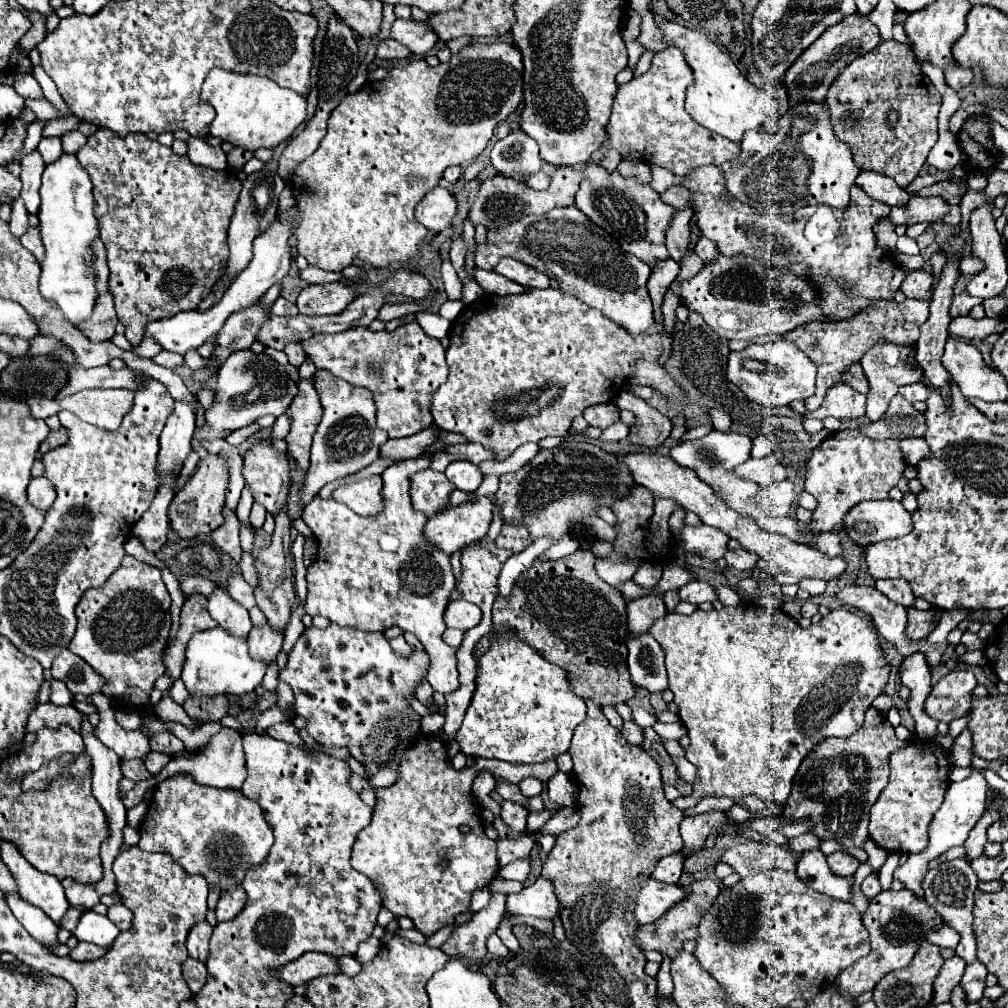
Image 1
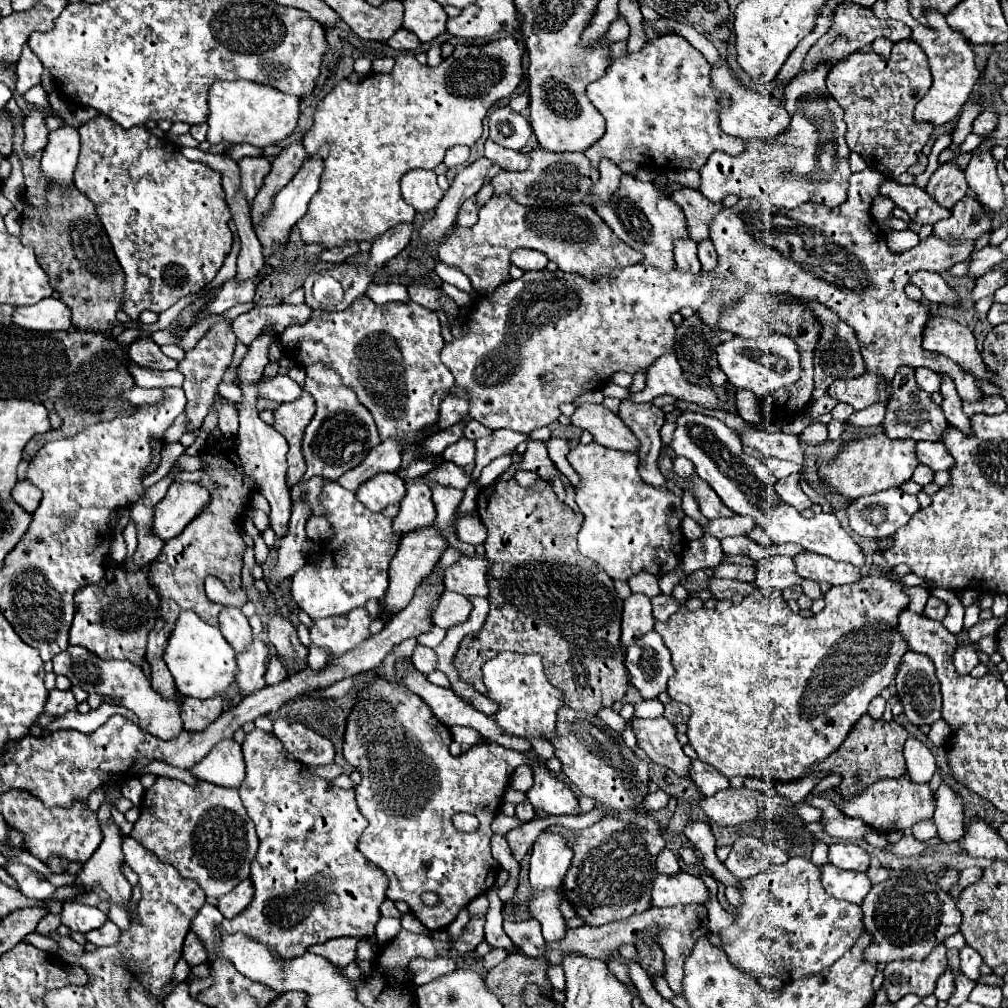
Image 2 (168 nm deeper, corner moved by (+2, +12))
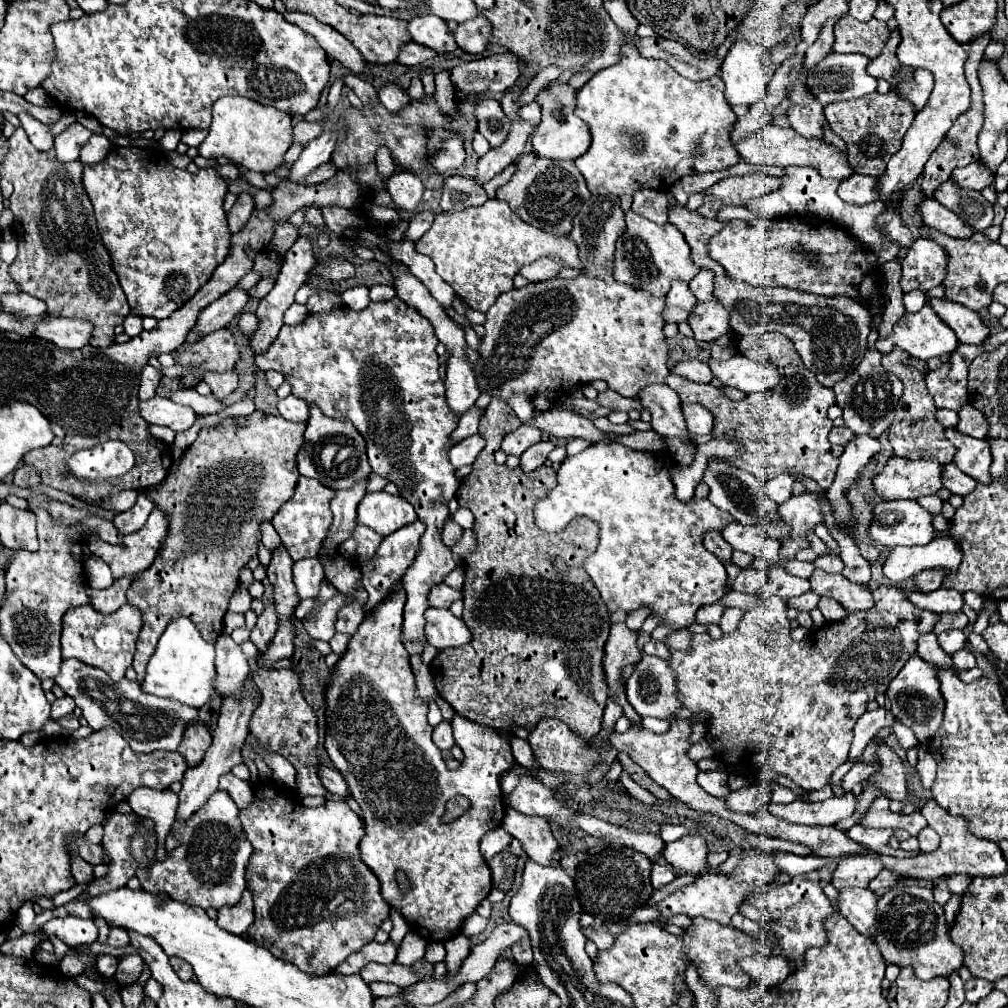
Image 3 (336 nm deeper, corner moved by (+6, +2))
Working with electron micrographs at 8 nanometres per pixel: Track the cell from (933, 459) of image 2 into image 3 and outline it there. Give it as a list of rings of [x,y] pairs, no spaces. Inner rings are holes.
[[[949,464],[945,466],[949,468],[949,472],[945,472],[945,488],[951,492],[951,494],[957,494],[957,496],[967,496],[969,492],[973,492],[977,488],[975,480],[965,476],[959,468],[955,468],[955,464]]]

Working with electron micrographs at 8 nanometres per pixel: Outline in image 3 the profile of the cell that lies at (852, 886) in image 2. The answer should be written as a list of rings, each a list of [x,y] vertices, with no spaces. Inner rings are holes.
[[[845,888],[839,894],[839,912],[865,938],[877,934],[877,894],[869,888]]]

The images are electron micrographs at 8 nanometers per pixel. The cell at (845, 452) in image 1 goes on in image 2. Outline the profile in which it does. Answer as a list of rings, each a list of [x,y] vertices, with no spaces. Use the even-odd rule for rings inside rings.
[[[885,432],[867,434],[845,442],[831,462],[821,462],[819,476],[845,500],[855,500],[865,494],[875,494],[907,482],[917,468],[913,440],[893,440]]]

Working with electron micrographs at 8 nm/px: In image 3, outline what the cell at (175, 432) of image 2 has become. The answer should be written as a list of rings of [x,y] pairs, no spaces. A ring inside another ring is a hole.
[[[207,372],[205,382],[211,386],[213,394],[223,400],[227,394],[231,394],[237,388],[237,374],[235,372],[225,372],[225,374]]]

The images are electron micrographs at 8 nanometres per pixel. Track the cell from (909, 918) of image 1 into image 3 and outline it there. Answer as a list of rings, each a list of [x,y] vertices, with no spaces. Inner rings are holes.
[[[895,886],[879,898],[877,916],[881,920],[881,932],[877,934],[877,946],[889,964],[913,966],[921,980],[933,980],[937,976],[951,976],[963,966],[963,952],[953,946],[947,936],[947,924],[943,908],[933,900],[933,890],[921,886]]]

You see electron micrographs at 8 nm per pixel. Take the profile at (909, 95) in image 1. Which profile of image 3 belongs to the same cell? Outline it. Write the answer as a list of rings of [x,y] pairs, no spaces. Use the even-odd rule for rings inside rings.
[[[877,92],[847,100],[847,102],[835,102],[825,108],[825,118],[829,122],[829,128],[843,138],[847,146],[847,160],[851,168],[857,174],[867,174],[873,178],[879,178],[885,172],[885,166],[889,158],[901,148],[903,136],[909,130],[915,114],[913,108],[909,108],[905,102],[901,102],[899,96],[893,96],[893,92],[881,96]]]

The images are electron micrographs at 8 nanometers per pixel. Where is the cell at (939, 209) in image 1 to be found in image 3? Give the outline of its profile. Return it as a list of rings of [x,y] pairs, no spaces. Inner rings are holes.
[[[973,162],[965,168],[955,168],[951,174],[953,180],[957,180],[957,184],[965,184],[967,188],[975,188],[975,190],[983,190],[985,186],[991,186],[995,180],[995,172],[985,168],[983,162]]]

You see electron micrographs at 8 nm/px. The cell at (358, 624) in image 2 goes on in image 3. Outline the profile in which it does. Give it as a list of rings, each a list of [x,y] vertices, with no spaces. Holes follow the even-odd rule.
[[[349,602],[341,608],[341,614],[335,622],[335,630],[337,632],[347,632],[347,634],[355,634],[359,624],[363,622],[365,618],[365,612],[363,612],[363,606],[359,602]]]

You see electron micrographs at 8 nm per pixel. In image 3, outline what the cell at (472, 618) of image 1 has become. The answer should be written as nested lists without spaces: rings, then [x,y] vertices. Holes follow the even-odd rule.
[[[427,608],[425,612],[425,636],[431,646],[437,650],[451,648],[451,646],[463,646],[471,640],[471,632],[467,626],[451,614],[451,610],[445,608]]]

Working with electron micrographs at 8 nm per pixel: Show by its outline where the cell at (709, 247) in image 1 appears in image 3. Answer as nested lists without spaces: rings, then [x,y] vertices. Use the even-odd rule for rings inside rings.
[[[701,270],[689,284],[691,292],[695,294],[697,302],[703,304],[703,302],[709,302],[713,298],[713,272],[705,272]]]

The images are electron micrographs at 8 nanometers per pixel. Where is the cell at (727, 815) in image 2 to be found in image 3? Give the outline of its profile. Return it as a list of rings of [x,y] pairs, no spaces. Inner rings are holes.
[[[767,782],[753,784],[753,786],[747,786],[747,788],[729,792],[729,796],[725,798],[725,802],[729,804],[729,808],[733,812],[745,812],[745,814],[757,812],[769,800],[771,800],[771,788],[767,786]]]

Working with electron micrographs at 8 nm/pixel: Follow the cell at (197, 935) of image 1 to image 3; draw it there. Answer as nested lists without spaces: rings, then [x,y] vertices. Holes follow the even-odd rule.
[[[171,958],[171,964],[173,964],[175,974],[177,974],[181,980],[191,980],[191,978],[193,978],[193,968],[189,968],[189,964],[185,964],[183,960]]]

